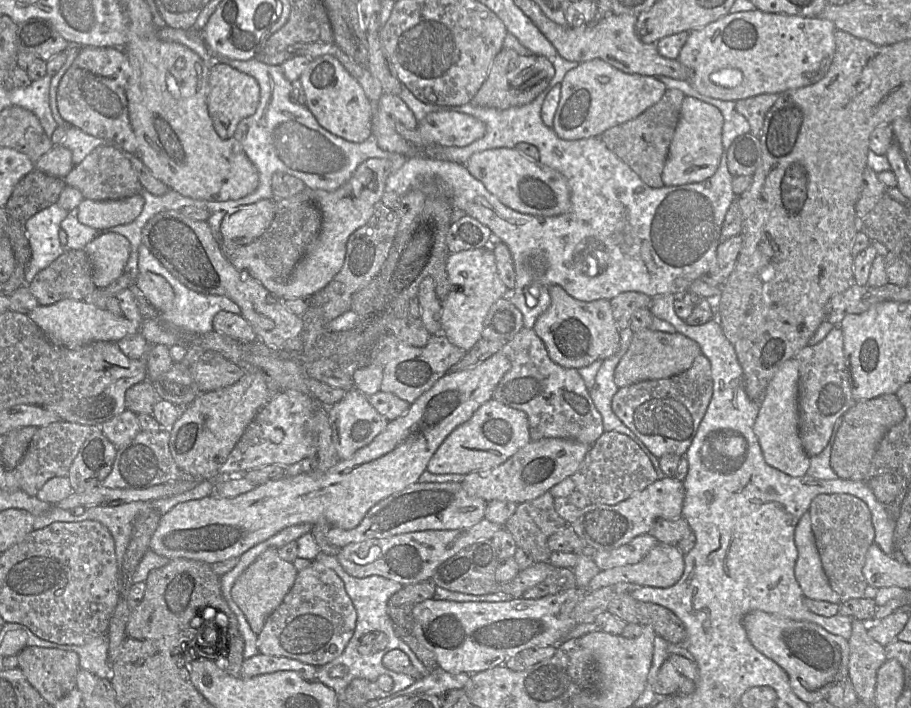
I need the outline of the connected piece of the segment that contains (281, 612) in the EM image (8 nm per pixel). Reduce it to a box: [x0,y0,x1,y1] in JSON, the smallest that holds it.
[257,560,357,667]

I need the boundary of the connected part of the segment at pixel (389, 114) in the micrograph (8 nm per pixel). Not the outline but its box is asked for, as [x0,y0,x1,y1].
[372,94,422,157]

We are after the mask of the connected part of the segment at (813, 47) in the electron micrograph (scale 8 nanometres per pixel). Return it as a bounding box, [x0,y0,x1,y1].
[678,9,835,101]

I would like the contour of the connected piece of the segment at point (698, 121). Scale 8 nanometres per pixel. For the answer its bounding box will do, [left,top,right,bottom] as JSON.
[662,96,723,186]

